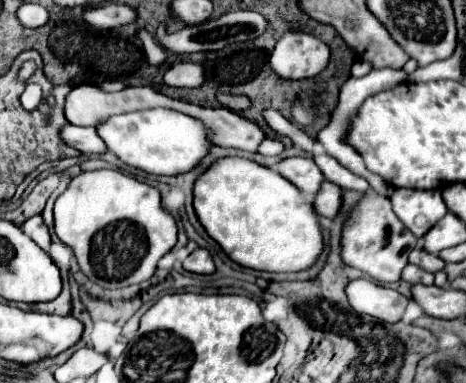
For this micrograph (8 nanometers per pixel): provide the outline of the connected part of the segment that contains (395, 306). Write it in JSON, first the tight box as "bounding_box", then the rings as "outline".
{"bounding_box":[346,279,408,323],"outline":[[[356,279],[348,283],[346,295],[356,315],[364,313],[386,323],[398,323],[408,305],[408,297],[370,279]]]}

